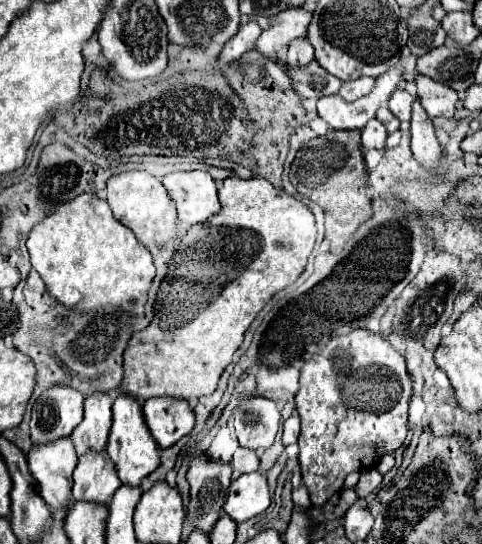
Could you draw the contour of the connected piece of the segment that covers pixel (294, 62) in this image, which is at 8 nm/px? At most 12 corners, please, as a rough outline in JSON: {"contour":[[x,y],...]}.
{"contour":[[298,38],[288,46],[288,64],[306,66],[314,48],[308,38]]}

